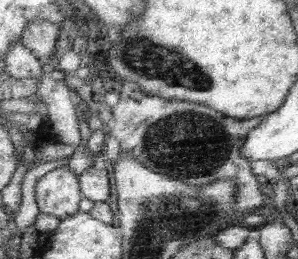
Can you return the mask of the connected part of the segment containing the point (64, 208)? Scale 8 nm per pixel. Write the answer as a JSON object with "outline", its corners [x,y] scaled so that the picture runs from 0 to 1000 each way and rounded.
{"outline":[[[228,641],[181,653],[178,664],[148,676],[148,683],[134,691],[134,707],[121,718],[121,737],[131,822],[225,846],[268,819],[265,784],[282,768],[268,710],[268,680],[262,680],[252,660],[238,660]]]}

